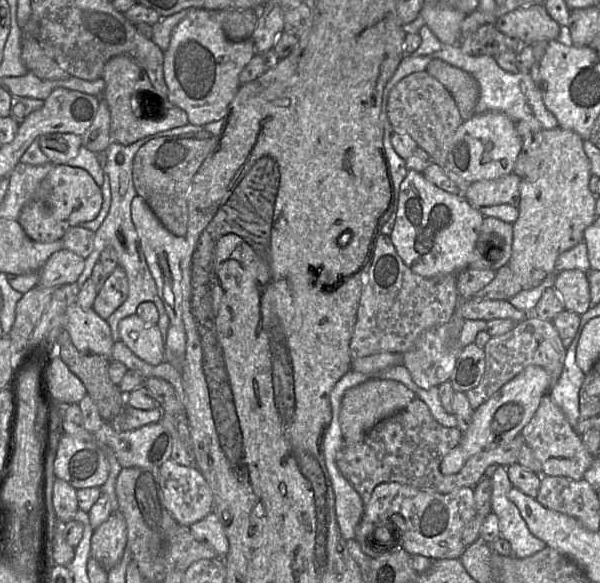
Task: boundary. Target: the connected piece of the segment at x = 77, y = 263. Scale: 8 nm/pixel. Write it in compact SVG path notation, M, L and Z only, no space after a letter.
M67 249L53 253L40 270L39 286L57 288L76 283L85 266L85 259Z

